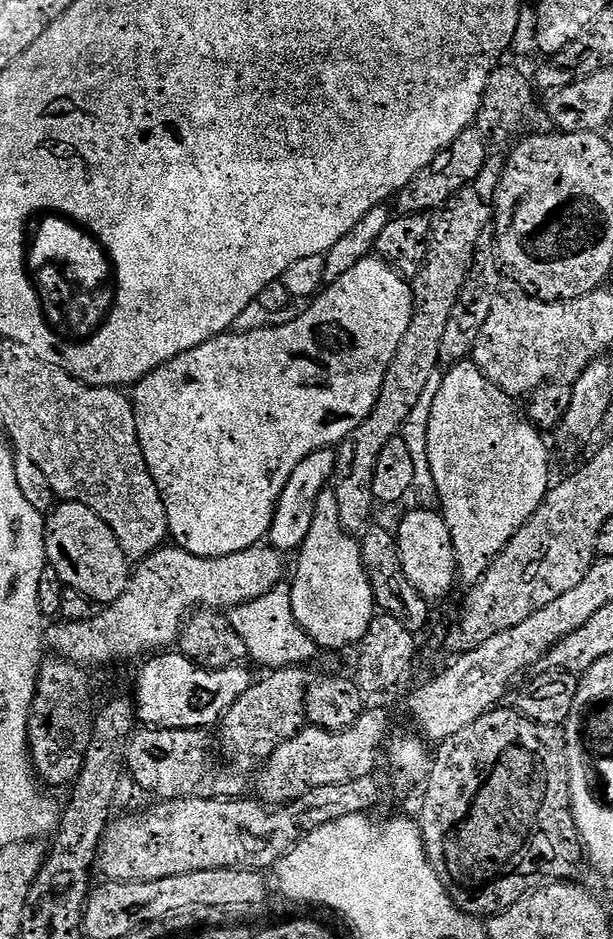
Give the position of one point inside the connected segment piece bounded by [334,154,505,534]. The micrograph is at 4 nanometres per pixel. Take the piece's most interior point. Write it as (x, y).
(462, 222)

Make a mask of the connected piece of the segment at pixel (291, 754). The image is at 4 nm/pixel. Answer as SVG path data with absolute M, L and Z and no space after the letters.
M372 707L364 711L356 725L345 732L306 726L263 761L261 768L264 769L256 780L255 795L265 805L279 806L302 798L302 794L318 786L334 786L334 782L350 782L354 778L371 776L377 771L376 763L380 760L380 751L387 736L387 714L380 708Z

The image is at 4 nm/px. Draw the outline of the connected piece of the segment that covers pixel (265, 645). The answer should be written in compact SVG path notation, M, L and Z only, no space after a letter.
M287 583L276 584L274 590L262 594L260 598L239 604L227 616L245 643L247 659L253 660L253 665L261 664L264 670L308 666L318 655L316 643L312 641L310 634L306 634L306 630L302 630L302 626L298 626L298 618L294 618L292 589Z

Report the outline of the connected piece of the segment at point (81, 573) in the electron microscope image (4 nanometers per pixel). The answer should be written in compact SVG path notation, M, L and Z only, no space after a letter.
M60 502L47 513L44 541L48 566L57 571L64 586L78 591L88 600L107 606L128 589L130 561L125 556L114 530L85 504Z

